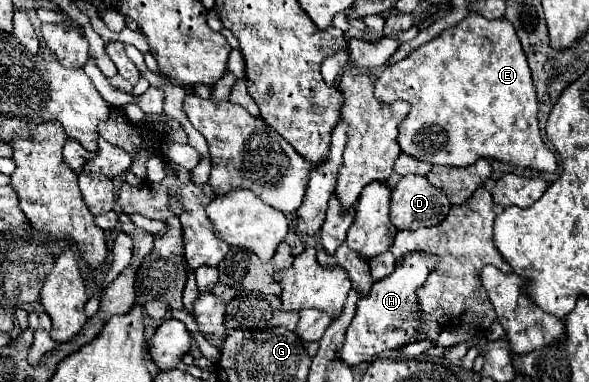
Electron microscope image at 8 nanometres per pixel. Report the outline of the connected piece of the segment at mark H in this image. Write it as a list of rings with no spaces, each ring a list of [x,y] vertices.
[[[412,252],[406,254],[402,264],[396,264],[396,270],[374,282],[370,292],[366,296],[360,296],[358,306],[356,306],[356,316],[352,320],[352,324],[348,326],[346,332],[346,342],[342,346],[342,350],[338,350],[338,356],[342,360],[346,360],[350,366],[356,366],[360,362],[370,362],[374,360],[378,354],[388,352],[388,350],[396,350],[408,342],[412,342],[414,336],[418,336],[420,332],[416,330],[420,326],[420,306],[418,306],[418,296],[416,290],[424,286],[428,274],[436,268],[438,264],[438,256],[436,254],[426,254],[426,252]]]

